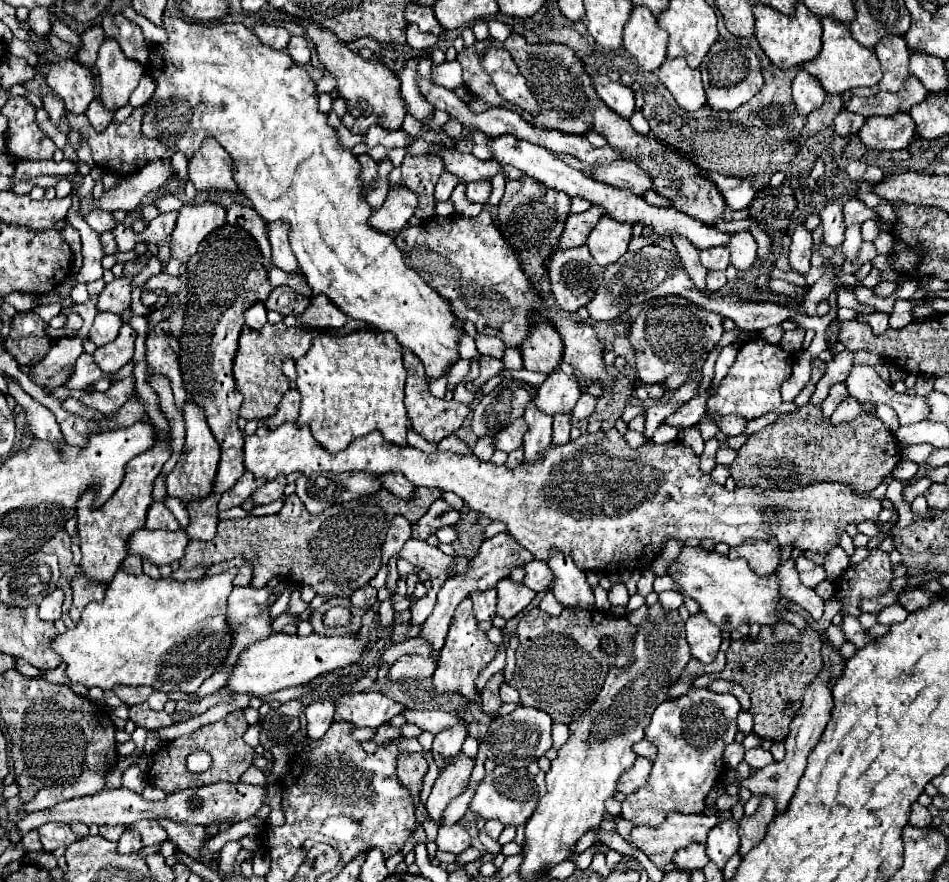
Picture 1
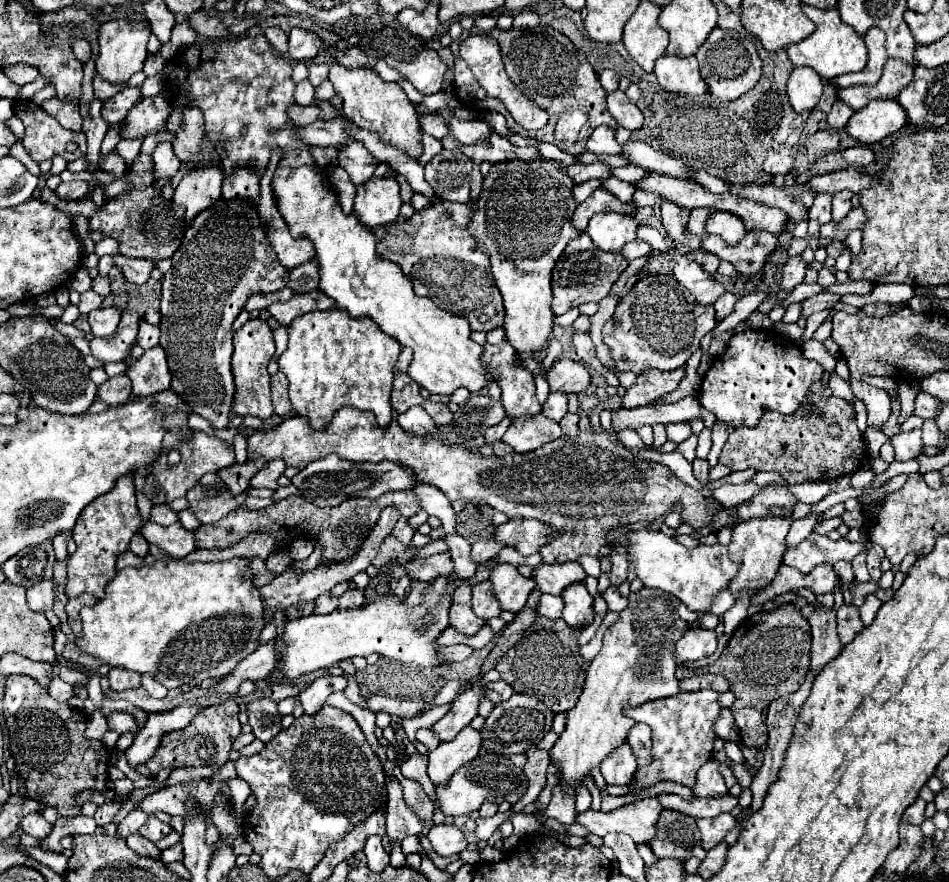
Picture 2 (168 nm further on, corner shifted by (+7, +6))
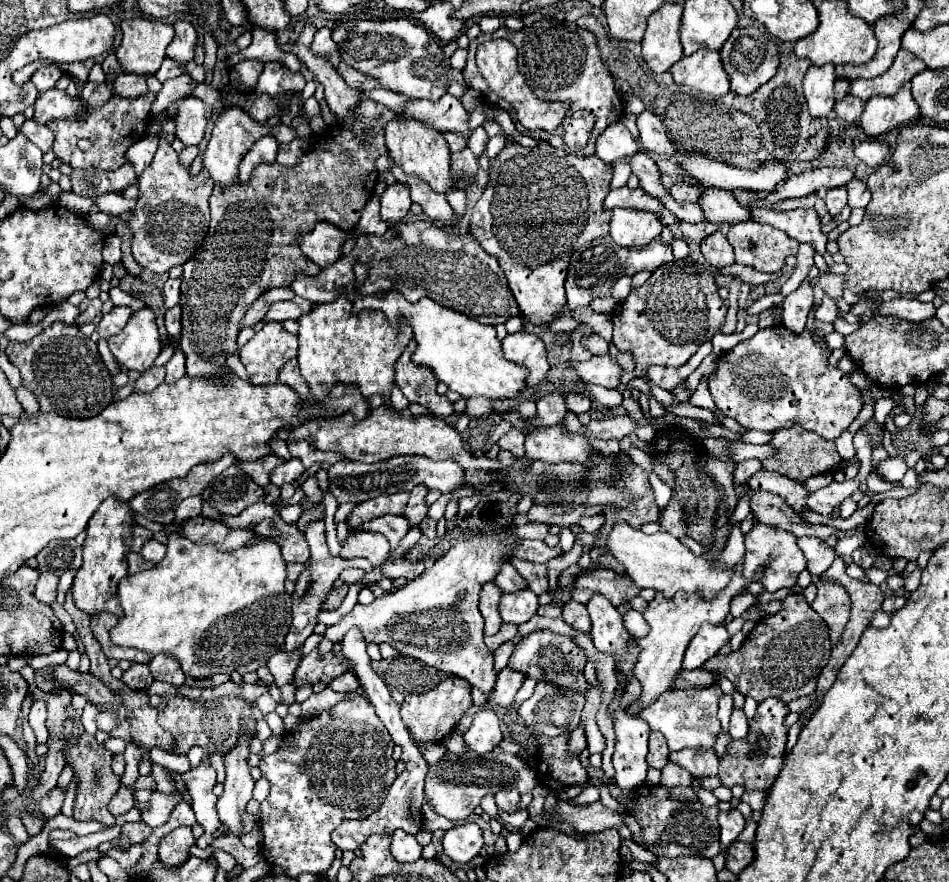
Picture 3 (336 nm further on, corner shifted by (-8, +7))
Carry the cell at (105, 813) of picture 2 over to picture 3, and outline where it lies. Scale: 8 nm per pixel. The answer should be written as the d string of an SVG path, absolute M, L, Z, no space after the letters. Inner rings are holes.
M121 786L119 792L115 794L115 798L109 802L109 812L111 812L113 816L119 816L119 814L129 812L133 806L135 806L135 800L133 800L133 792L131 792L131 788Z

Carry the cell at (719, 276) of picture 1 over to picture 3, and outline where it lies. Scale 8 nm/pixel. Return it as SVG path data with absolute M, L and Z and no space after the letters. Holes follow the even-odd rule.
M719 230L701 242L701 252L703 252L705 260L715 268L723 268L723 266L729 266L735 262L733 260L733 248L727 242L727 236Z

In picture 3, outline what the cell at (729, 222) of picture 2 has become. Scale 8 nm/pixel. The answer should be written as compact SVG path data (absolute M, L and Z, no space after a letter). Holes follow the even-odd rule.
M707 188L707 192L703 192L699 196L699 206L705 214L705 220L715 222L715 224L737 224L743 220L751 218L751 212L747 212L747 208L743 208L733 192L723 190L723 188Z

